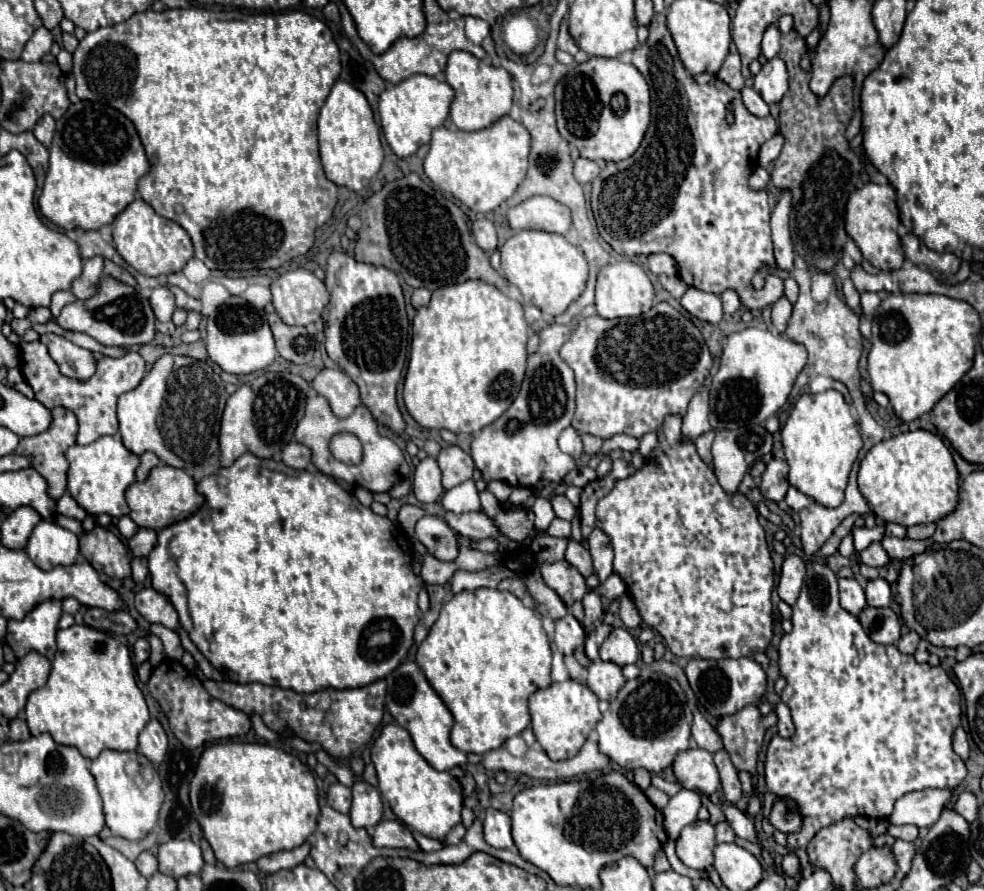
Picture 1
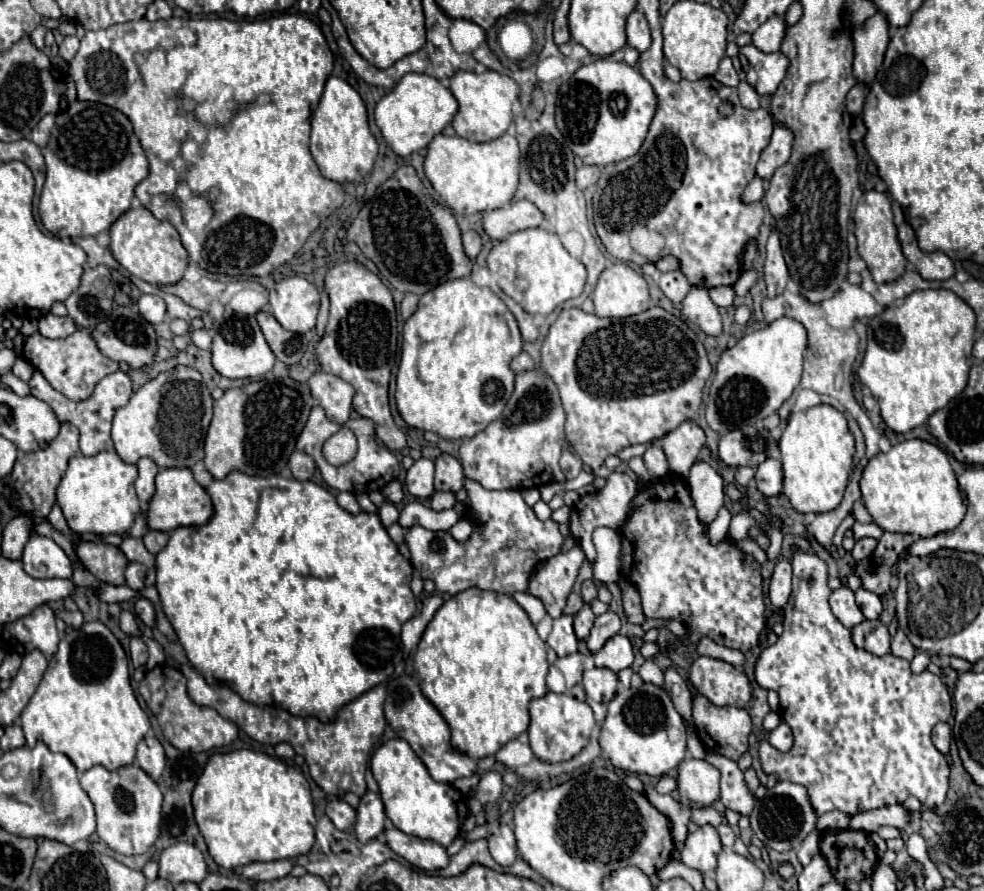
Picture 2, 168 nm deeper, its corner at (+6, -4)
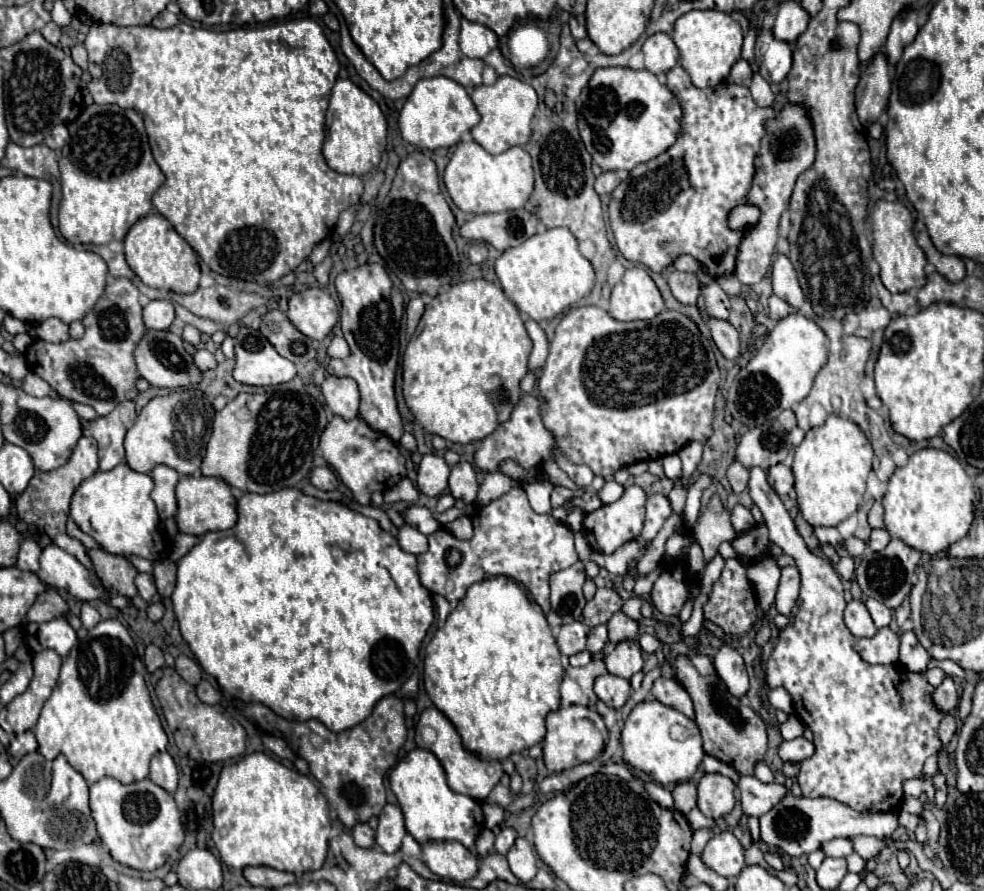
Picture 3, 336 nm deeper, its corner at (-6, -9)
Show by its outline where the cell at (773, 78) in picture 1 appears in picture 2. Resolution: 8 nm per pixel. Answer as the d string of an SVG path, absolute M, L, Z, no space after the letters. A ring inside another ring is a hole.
M754 44L742 46L740 54L744 54L748 60L748 72L746 72L748 84L752 84L760 96L774 94L778 84L786 76L788 66L786 56L782 56L782 52L766 54L758 50Z

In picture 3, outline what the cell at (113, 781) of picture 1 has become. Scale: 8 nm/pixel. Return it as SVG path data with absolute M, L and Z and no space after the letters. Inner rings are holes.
M104 777L90 787L90 809L102 843L110 855L126 867L154 871L162 867L168 855L184 841L174 797L150 779L122 785L112 777Z

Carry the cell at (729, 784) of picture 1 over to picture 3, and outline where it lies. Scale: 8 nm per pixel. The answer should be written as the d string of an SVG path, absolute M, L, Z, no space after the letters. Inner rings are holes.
M740 775L738 783L736 783L738 791L740 791L740 805L744 815L752 815L752 817L762 817L764 813L768 813L786 793L784 785L776 785L776 783L762 783L758 781L754 775Z

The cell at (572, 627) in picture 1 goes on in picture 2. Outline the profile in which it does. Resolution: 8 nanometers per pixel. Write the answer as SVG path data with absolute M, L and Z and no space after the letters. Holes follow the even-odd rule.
M560 616L554 620L554 626L552 626L552 632L548 636L548 646L556 650L556 654L562 658L562 656L568 656L568 654L574 654L578 650L578 638L574 634L574 628L572 628L572 616Z

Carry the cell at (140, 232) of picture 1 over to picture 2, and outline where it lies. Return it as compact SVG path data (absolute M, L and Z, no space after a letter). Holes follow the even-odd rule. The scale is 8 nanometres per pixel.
M138 208L124 212L110 226L110 250L118 264L136 278L148 284L176 284L188 266L188 252L184 250L176 228L170 222L158 220L150 210Z

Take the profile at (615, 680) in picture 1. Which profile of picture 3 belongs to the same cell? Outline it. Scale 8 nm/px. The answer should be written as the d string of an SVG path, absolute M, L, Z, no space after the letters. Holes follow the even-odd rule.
M610 673L600 675L594 683L594 693L598 695L598 699L602 699L612 709L620 709L626 703L630 691L632 687L628 679Z

